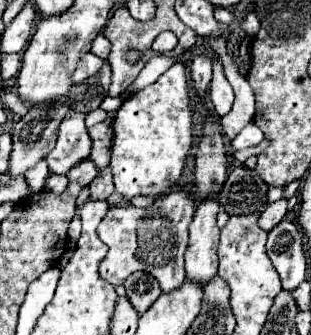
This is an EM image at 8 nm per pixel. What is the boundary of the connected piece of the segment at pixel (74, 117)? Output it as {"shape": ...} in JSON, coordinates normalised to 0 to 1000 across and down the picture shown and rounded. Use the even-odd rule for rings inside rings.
{"shape":[[[228,322],[222,340],[196,358],[183,430],[170,454],[145,472],[170,519],[215,519],[228,496],[293,460],[293,412],[273,376],[273,346],[280,340]]]}

